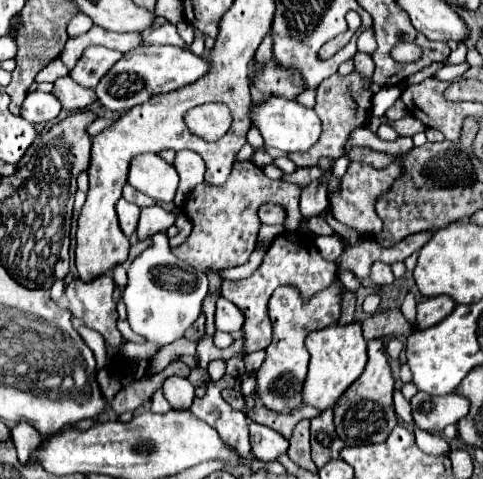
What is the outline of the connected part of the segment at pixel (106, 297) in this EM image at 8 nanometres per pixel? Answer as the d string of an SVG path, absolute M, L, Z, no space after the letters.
M111 275L95 279L95 283L83 283L75 279L67 285L65 295L69 299L69 311L83 319L89 329L99 331L105 337L105 343L111 347L121 347L125 343L123 335L117 329L117 309L113 301L115 281Z

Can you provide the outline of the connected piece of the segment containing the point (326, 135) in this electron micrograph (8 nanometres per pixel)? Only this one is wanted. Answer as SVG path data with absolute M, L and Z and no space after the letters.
M351 73L347 77L341 77L341 75L333 75L333 77L327 77L319 87L317 87L317 105L313 107L315 113L321 117L321 123L323 123L323 133L319 137L319 141L311 147L311 151L305 151L305 153L295 153L295 155L289 155L289 159L297 165L297 167L311 167L311 165L317 165L319 157L341 157L343 155L343 143L347 141L349 133L355 129L355 127L361 127L367 123L369 115L371 115L371 79L361 79L357 73Z

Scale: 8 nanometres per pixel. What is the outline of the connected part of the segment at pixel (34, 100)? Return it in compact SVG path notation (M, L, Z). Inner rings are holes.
M31 91L21 107L21 117L29 123L49 123L61 111L61 103L51 93Z

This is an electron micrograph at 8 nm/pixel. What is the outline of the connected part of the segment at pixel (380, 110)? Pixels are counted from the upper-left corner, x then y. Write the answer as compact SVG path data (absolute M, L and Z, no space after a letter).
M381 87L381 91L373 97L373 115L381 117L397 99L401 97L401 89L395 87Z

